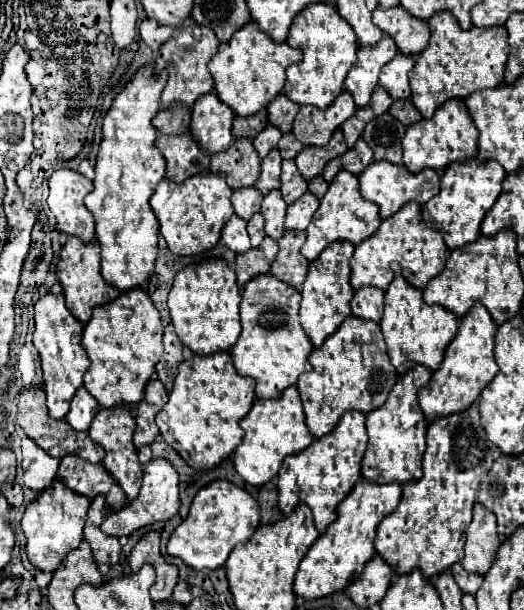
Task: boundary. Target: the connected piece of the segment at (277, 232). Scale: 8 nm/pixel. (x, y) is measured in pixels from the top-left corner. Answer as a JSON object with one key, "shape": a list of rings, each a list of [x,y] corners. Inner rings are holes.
{"shape":[[[272,190],[270,194],[264,196],[262,200],[262,210],[260,214],[264,216],[264,230],[266,236],[270,236],[272,240],[280,240],[280,236],[284,234],[284,216],[286,216],[286,202],[280,196],[280,190]]]}

